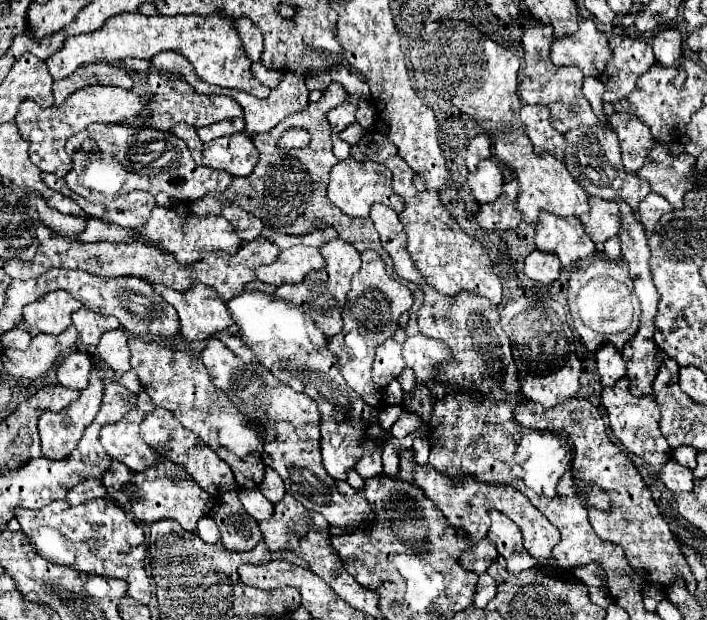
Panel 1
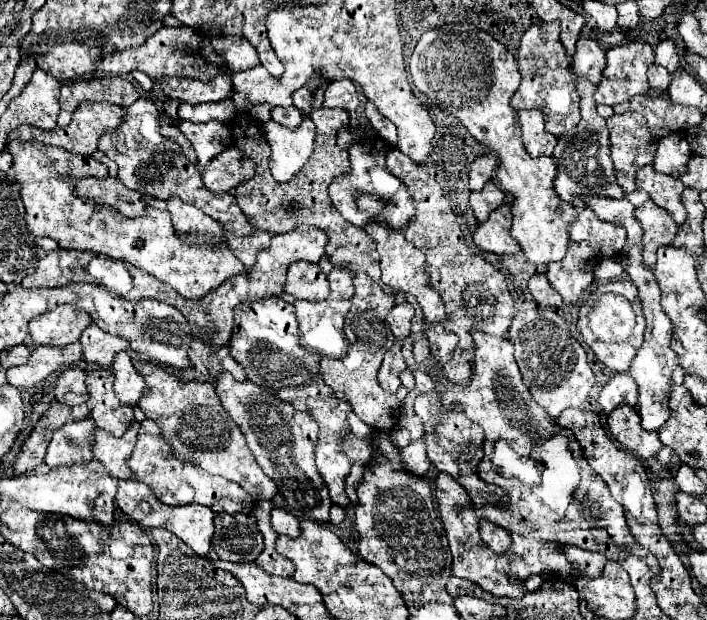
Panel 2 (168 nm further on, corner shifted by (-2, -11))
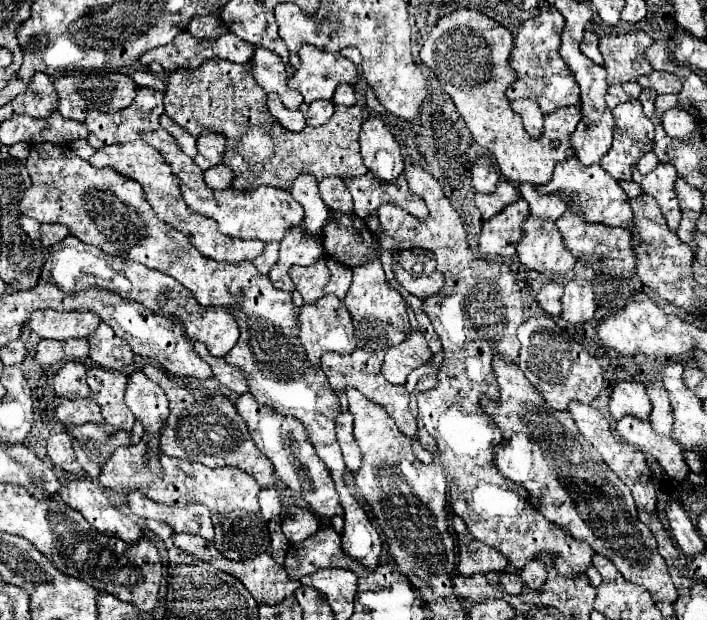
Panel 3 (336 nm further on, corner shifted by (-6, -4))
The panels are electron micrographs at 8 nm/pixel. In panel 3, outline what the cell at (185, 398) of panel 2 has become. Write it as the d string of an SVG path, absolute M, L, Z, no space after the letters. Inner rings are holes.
M152 364L144 366L142 372L166 392L170 402L170 418L160 438L164 454L174 458L186 458L190 462L200 462L208 468L222 468L222 466L240 468L250 476L254 476L254 480L262 488L270 488L276 484L272 462L254 446L246 422L226 396L222 396L220 392L182 388L166 372L162 372Z

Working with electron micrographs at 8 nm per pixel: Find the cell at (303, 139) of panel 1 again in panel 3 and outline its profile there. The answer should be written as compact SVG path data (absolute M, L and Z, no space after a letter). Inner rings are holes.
M316 100L310 104L310 110L306 112L306 124L308 126L322 126L330 120L334 114L334 102L332 100Z

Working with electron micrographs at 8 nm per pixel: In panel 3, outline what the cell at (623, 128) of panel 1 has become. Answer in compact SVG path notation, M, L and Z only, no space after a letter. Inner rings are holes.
M632 100L632 102L624 102L624 104L618 104L614 110L614 140L612 140L612 146L610 150L602 156L600 160L600 166L616 180L630 180L632 176L632 166L638 162L640 158L640 152L644 150L646 142L650 138L654 138L654 124L644 116L642 112L642 104L638 100Z

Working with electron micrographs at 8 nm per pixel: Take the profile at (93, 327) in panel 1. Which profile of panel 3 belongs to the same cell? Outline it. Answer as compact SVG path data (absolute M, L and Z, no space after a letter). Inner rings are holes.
M100 324L94 334L88 336L90 360L106 370L122 370L132 364L134 354L124 340L120 340L108 324Z

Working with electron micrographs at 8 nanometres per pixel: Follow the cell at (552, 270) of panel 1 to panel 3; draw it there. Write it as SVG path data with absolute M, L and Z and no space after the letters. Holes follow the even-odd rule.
M546 282L538 294L538 306L548 316L560 316L560 310L562 310L560 298L562 298L562 286L556 282Z

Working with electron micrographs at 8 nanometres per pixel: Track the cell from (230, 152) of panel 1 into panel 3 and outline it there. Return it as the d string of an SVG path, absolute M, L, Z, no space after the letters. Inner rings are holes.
M224 164L212 166L204 172L204 182L214 190L226 190L232 184L232 170L228 170Z

